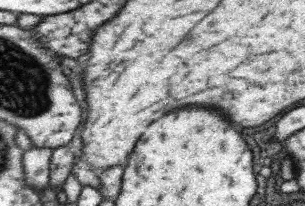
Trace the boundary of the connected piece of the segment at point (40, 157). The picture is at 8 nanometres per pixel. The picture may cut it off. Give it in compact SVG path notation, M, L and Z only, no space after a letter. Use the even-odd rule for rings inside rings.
M33 146L24 154L25 179L35 190L50 186L51 161L54 149Z

